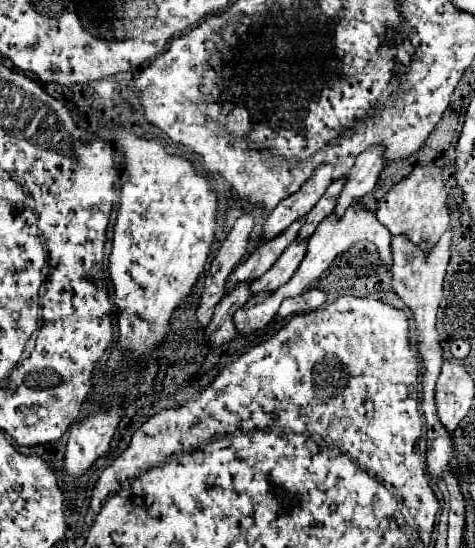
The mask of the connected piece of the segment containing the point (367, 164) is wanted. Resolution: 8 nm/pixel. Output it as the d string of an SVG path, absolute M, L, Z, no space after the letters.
M366 149L356 157L354 167L346 175L346 183L338 197L338 205L332 211L338 219L346 213L346 209L354 201L360 201L364 195L368 195L374 189L380 169L382 169L382 153L378 149Z

